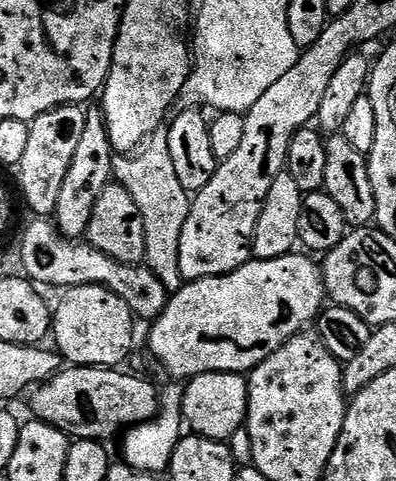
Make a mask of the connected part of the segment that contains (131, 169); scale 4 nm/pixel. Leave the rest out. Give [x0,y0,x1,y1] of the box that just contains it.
[113,137,191,292]

